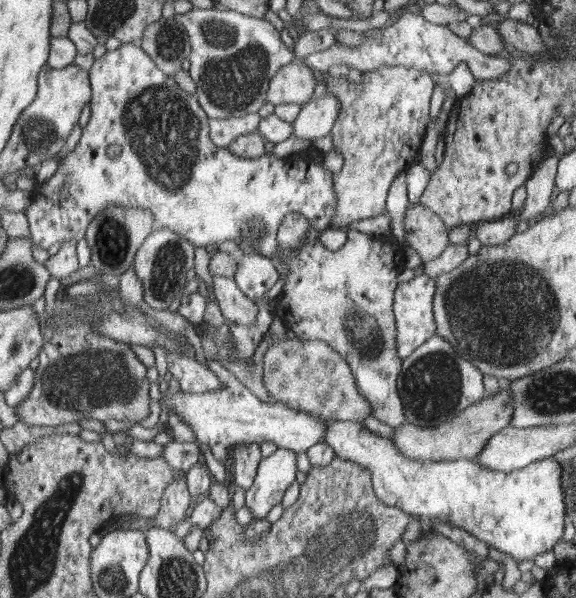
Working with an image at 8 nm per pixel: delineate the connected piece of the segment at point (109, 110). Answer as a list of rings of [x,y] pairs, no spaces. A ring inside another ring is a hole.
[[[131,43],[122,44],[115,51],[106,52],[101,58],[95,59],[91,72],[91,85],[93,86],[93,95],[91,96],[91,115],[87,126],[82,129],[82,135],[75,149],[69,152],[64,158],[60,158],[58,168],[49,178],[49,181],[43,185],[35,186],[32,195],[32,202],[27,206],[25,212],[28,224],[30,225],[30,235],[34,237],[35,243],[39,248],[52,252],[55,248],[62,246],[68,241],[79,241],[86,237],[88,226],[94,221],[94,217],[104,211],[110,205],[124,205],[132,209],[148,209],[155,217],[156,227],[161,229],[170,229],[182,237],[188,239],[195,246],[204,247],[211,243],[223,243],[223,241],[234,240],[245,252],[259,252],[269,258],[273,253],[278,253],[278,229],[287,215],[303,215],[312,229],[316,231],[324,230],[331,224],[336,208],[336,195],[333,185],[335,185],[333,171],[327,171],[326,166],[322,165],[321,153],[314,151],[306,155],[305,152],[297,155],[285,157],[275,157],[270,154],[264,154],[258,158],[237,157],[231,153],[228,148],[215,145],[213,139],[209,139],[209,121],[203,113],[203,108],[197,103],[196,94],[190,94],[183,91],[183,88],[174,80],[174,76],[168,76],[161,71],[151,56],[147,55],[142,48],[135,47]],[[119,145],[121,153],[115,158],[107,154],[107,147]]]

